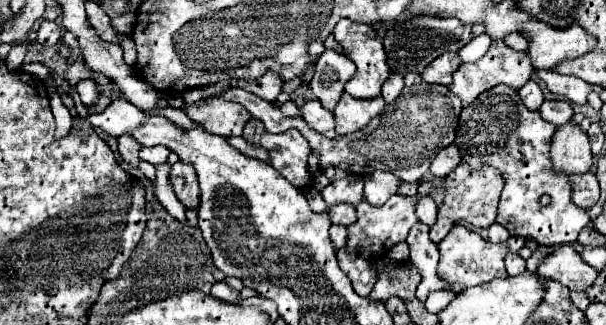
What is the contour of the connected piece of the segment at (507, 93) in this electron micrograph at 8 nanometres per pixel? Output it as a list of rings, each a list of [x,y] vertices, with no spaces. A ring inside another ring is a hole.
[[[500,86],[500,94],[496,90],[480,94],[470,106],[462,108],[454,144],[472,170],[480,170],[486,164],[502,172],[506,184],[498,204],[496,222],[502,224],[510,236],[550,246],[574,242],[580,230],[590,224],[590,218],[586,210],[574,206],[568,178],[554,174],[550,168],[550,140],[556,128],[550,122],[544,122],[538,112],[526,110],[520,100],[518,92],[508,86]],[[542,194],[552,198],[548,206],[538,204]]]

